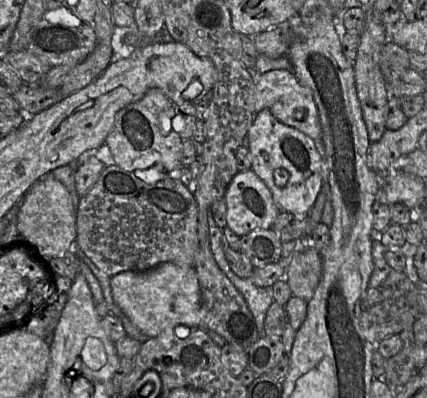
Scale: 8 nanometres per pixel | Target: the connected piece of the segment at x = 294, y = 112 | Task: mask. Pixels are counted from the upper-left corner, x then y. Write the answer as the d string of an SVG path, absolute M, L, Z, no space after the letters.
M272 70L258 76L254 88L254 114L268 109L281 123L294 127L310 136L318 153L324 160L324 144L321 136L321 126L318 109L310 88L301 84L291 70Z

